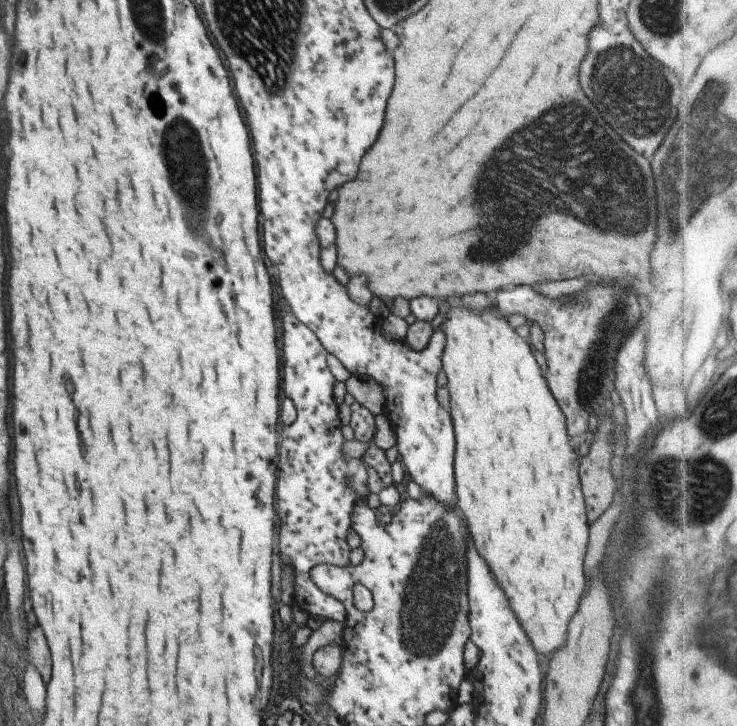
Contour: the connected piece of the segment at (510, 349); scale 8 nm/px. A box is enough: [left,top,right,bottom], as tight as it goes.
[441,300,587,658]

